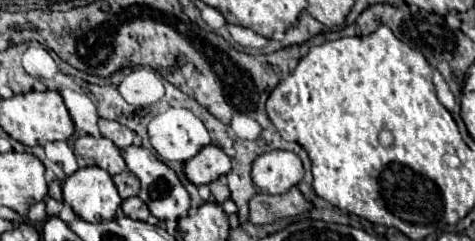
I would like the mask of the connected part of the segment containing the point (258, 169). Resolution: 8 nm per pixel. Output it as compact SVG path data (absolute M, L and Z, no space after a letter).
M267 151L253 161L253 185L267 195L281 195L295 187L303 177L303 163L293 151Z

